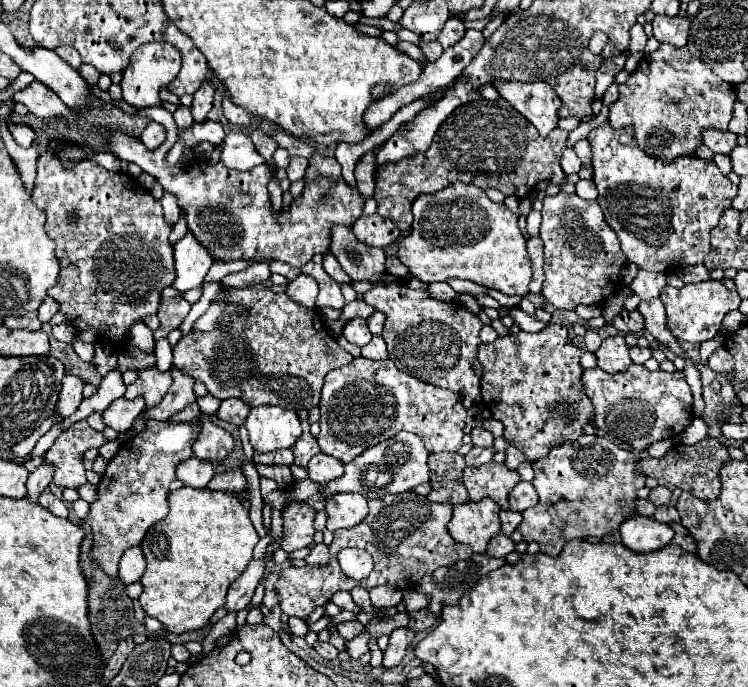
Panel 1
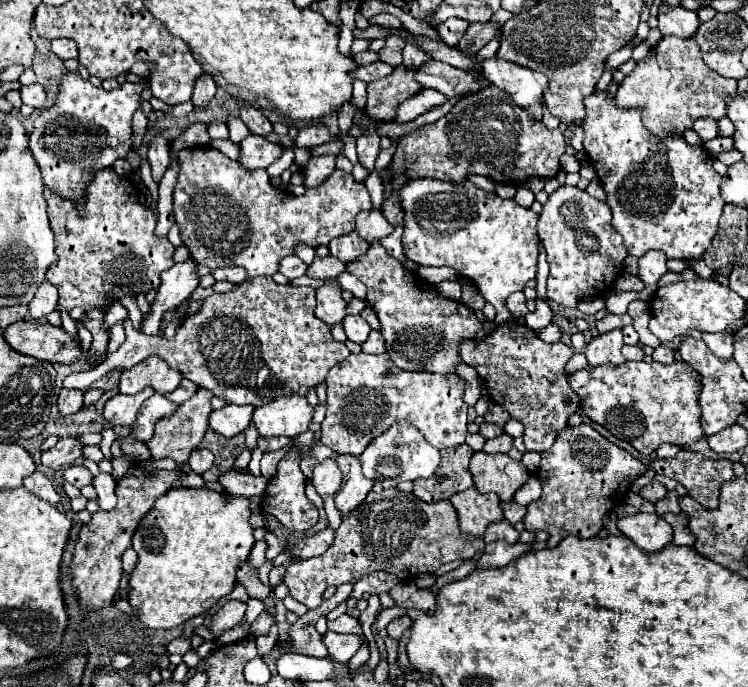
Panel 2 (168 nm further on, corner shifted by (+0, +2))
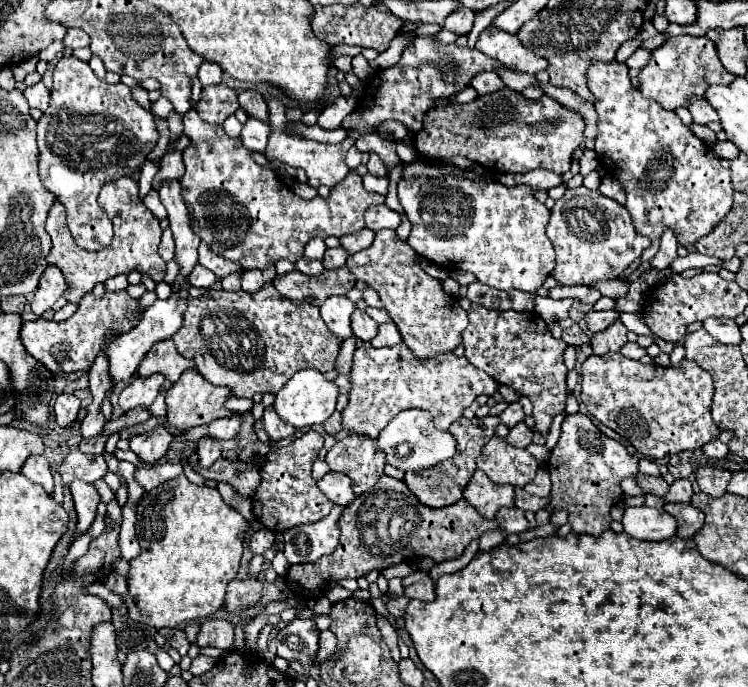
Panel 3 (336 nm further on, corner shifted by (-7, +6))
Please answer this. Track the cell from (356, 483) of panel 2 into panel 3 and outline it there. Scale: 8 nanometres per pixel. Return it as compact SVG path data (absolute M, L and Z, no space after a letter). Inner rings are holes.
M350 434L336 442L332 450L328 450L326 462L330 462L330 470L352 478L352 488L358 496L362 492L368 492L384 474L386 458L382 450L376 448L376 442L372 438Z

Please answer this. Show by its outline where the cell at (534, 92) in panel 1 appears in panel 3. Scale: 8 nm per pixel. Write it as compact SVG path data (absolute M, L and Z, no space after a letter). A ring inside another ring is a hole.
M488 26L478 42L476 48L486 56L502 62L510 70L520 70L526 74L536 74L538 70L546 70L548 62L534 54L530 48L522 48L516 34L506 34L496 26Z

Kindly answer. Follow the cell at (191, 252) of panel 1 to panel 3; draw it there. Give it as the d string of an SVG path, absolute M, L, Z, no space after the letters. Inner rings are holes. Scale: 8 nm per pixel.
M184 280L182 284L182 290L180 294L172 294L168 300L156 300L144 314L142 314L142 320L138 322L136 328L132 328L130 332L126 334L120 334L118 338L114 338L106 350L104 350L104 356L108 360L108 376L114 380L114 382L126 382L130 380L136 370L138 370L138 364L142 362L142 358L146 356L146 352L152 348L154 342L158 340L168 340L176 334L176 330L182 326L182 312L186 310L186 296L188 296L188 282Z

